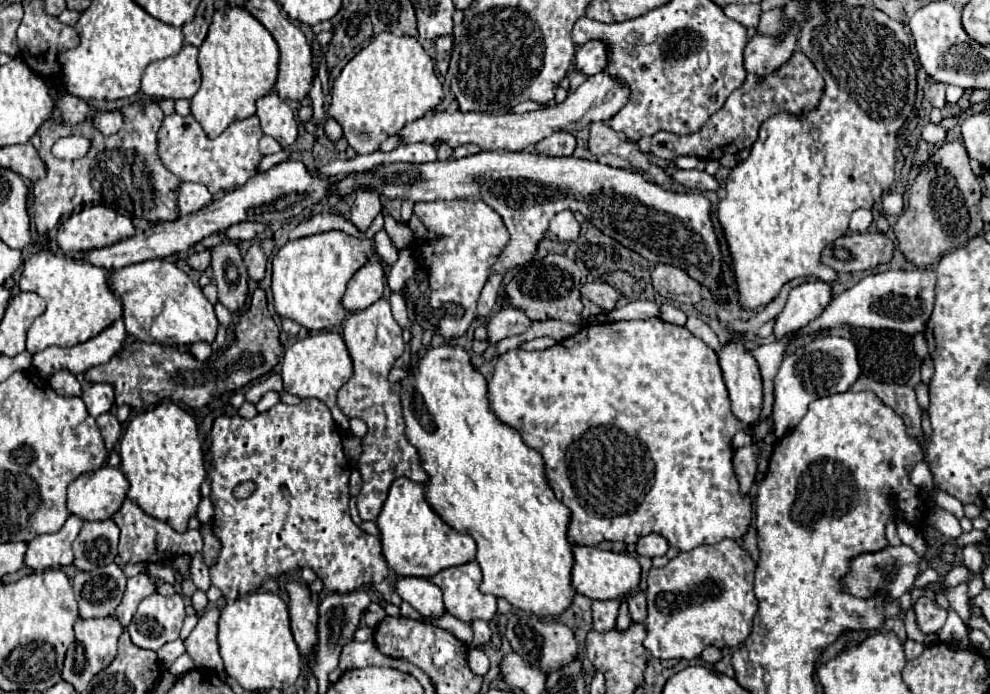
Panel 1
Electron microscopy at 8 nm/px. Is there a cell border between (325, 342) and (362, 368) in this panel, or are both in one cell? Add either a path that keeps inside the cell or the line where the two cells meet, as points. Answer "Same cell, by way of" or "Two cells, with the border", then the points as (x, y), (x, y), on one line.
Two cells, with the border (340, 331), (353, 364), (353, 374), (337, 393), (336, 404), (340, 412), (343, 412), (350, 420)

